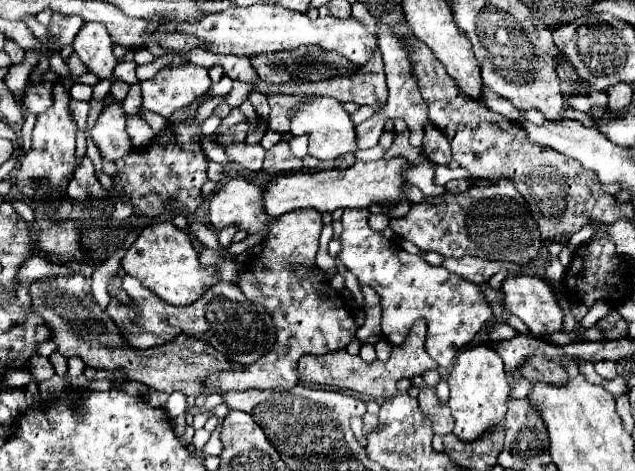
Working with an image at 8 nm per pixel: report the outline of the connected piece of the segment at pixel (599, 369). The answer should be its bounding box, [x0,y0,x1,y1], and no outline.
[594,361,618,380]

